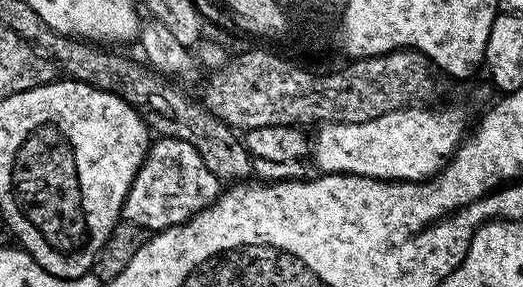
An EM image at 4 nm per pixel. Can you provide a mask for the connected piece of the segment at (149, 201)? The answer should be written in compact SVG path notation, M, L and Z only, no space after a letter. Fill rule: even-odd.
M160 137L149 146L144 164L136 171L124 202L122 219L125 223L142 225L150 233L164 231L167 227L187 223L192 216L210 207L221 194L221 180L206 169L206 161L198 157L194 145Z

